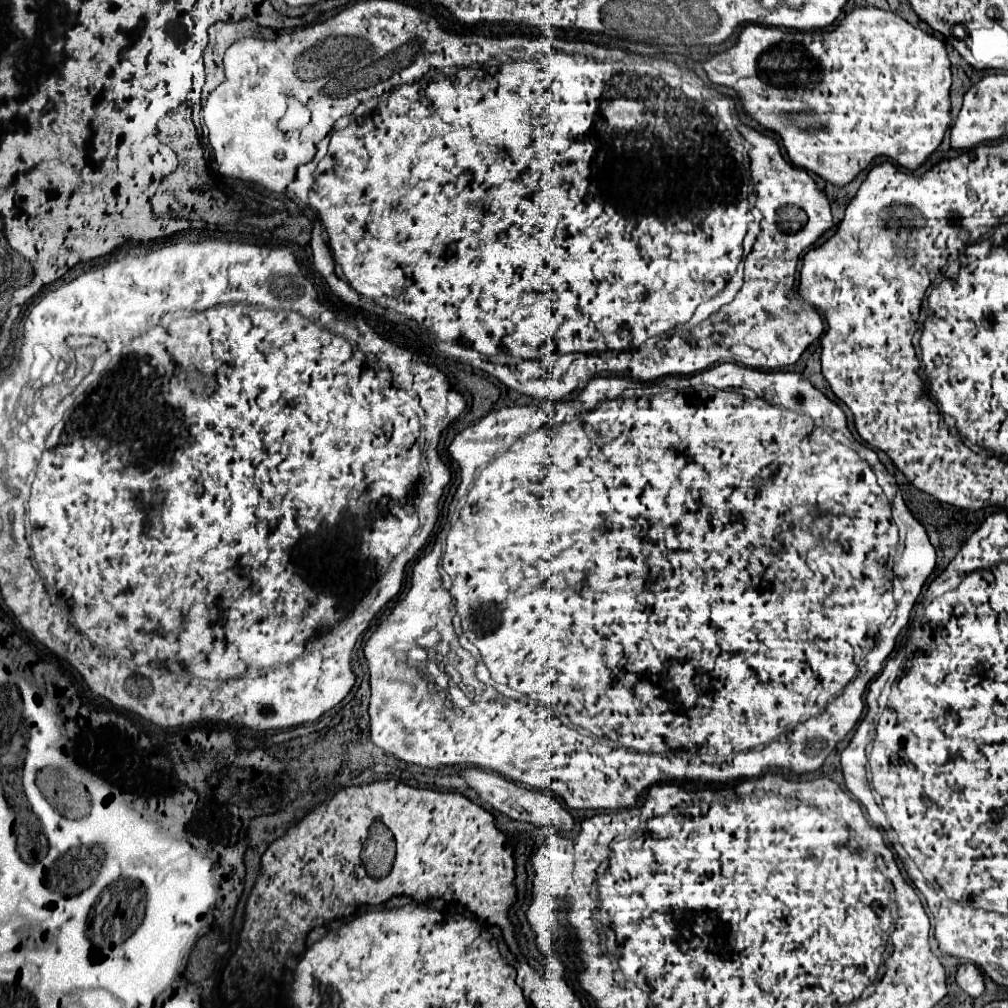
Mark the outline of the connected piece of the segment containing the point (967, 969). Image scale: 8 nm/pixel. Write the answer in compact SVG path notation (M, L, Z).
M962 963L958 967L956 983L970 997L980 997L984 993L984 977L982 977L980 969L976 965L972 965L972 963Z

